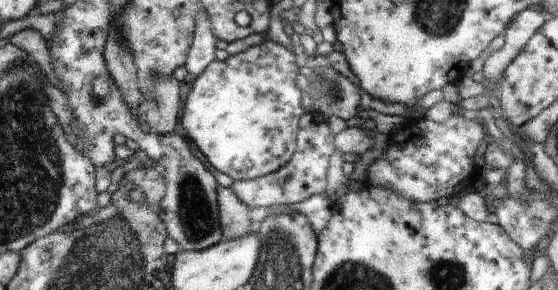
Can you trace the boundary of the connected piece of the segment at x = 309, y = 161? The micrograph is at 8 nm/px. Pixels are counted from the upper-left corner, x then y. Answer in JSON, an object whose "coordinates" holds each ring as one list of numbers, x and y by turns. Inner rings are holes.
{"coordinates":[[306,112,299,119,297,148,290,161,274,173,255,180,234,180,231,190,248,207,274,207,275,205,296,205,312,195,320,195,326,189,328,160,335,152,335,135,330,131,329,122,321,112]]}

